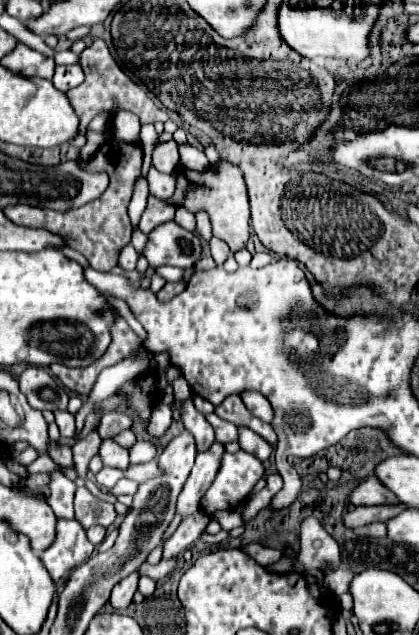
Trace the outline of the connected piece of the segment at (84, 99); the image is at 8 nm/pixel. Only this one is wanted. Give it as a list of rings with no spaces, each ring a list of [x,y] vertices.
[[[94,39],[92,45],[88,45],[80,55],[78,55],[78,65],[84,71],[84,83],[66,91],[66,97],[72,105],[72,109],[76,109],[76,115],[80,117],[80,129],[78,135],[84,135],[88,129],[88,121],[92,121],[92,117],[96,117],[96,113],[112,113],[116,115],[118,111],[130,111],[134,115],[140,117],[140,125],[146,123],[156,123],[156,121],[166,121],[168,119],[168,111],[160,109],[148,95],[146,87],[136,85],[128,75],[124,75],[124,71],[118,67],[118,63],[114,61],[114,57],[110,55],[106,43],[102,39]]]

